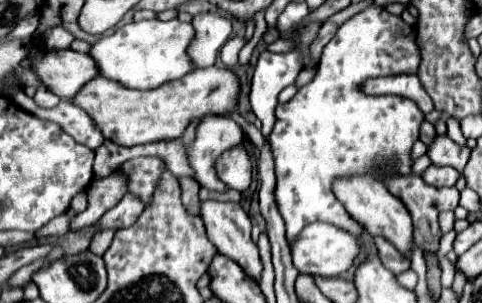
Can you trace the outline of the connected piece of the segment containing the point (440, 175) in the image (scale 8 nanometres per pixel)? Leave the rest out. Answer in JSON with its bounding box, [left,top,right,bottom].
[421,165,459,187]

